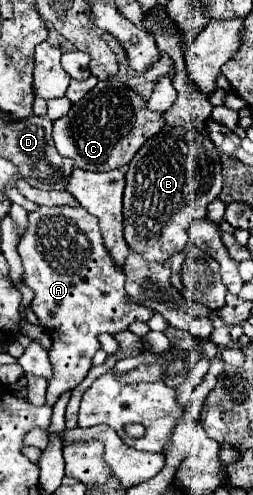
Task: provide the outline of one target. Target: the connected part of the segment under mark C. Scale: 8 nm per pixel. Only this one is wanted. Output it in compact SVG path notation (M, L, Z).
M102 80L90 90L84 100L68 112L66 118L54 122L54 142L62 156L76 162L78 168L90 172L108 172L126 166L148 138L160 132L164 118L160 112L146 108L142 96L130 90L120 80Z

